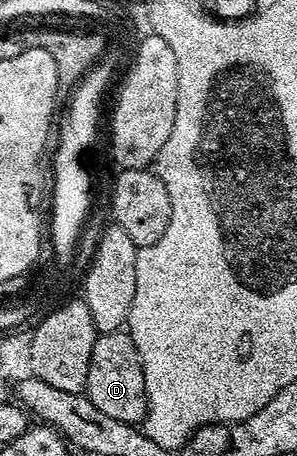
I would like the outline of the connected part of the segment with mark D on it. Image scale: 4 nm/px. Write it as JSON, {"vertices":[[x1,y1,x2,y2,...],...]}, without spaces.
{"vertices":[[129,331,104,332,94,341,85,396,101,413,108,414,119,422,138,426,146,419,150,404,146,401,144,370,140,354,136,350,136,342,132,342]]}

